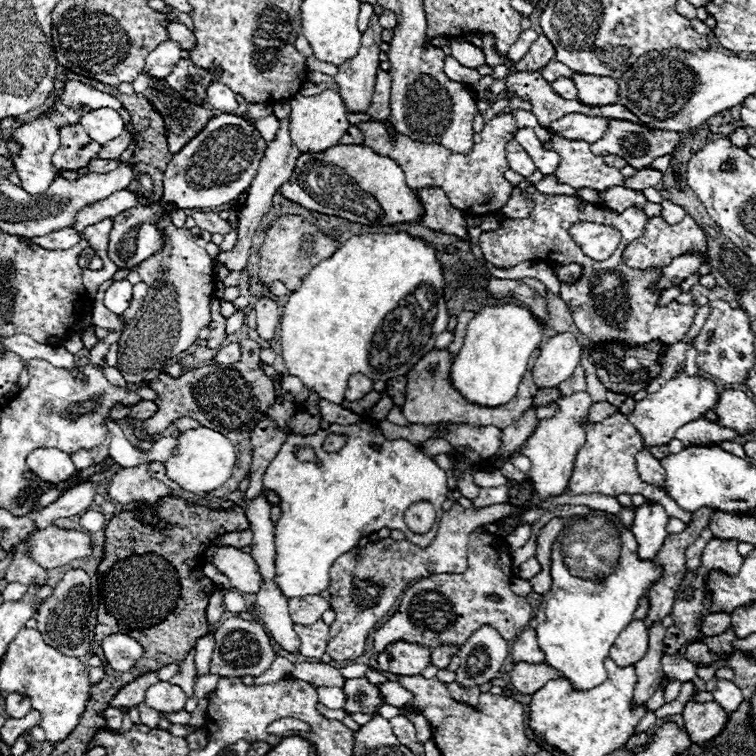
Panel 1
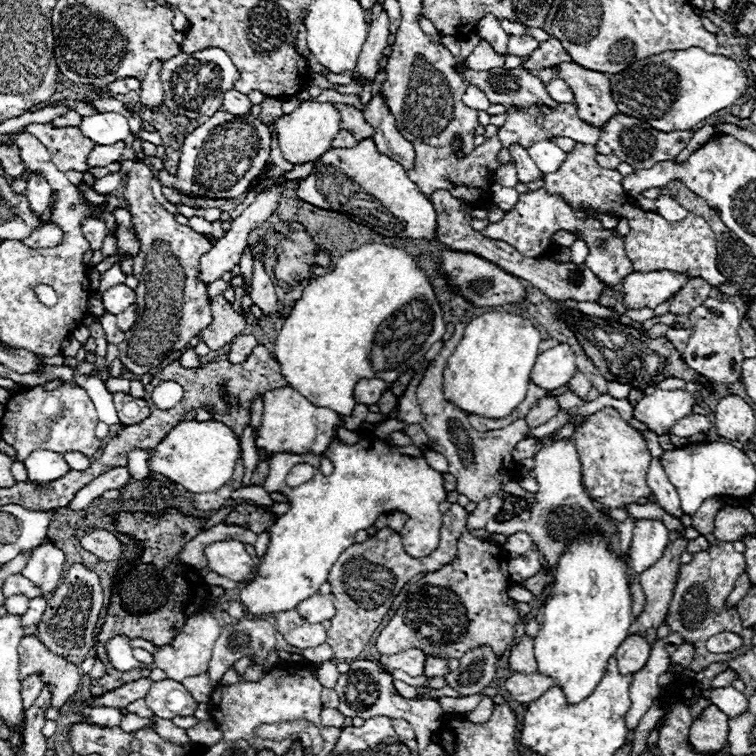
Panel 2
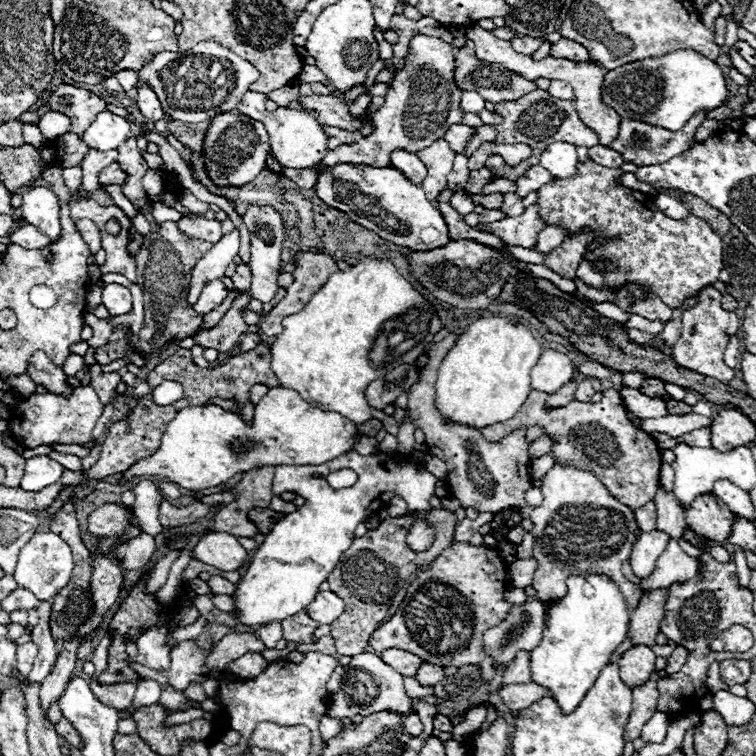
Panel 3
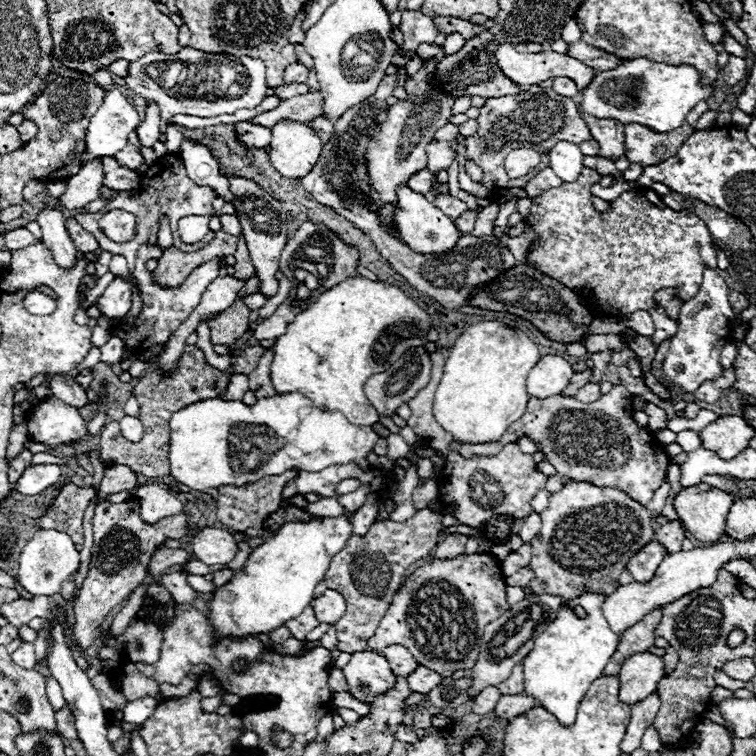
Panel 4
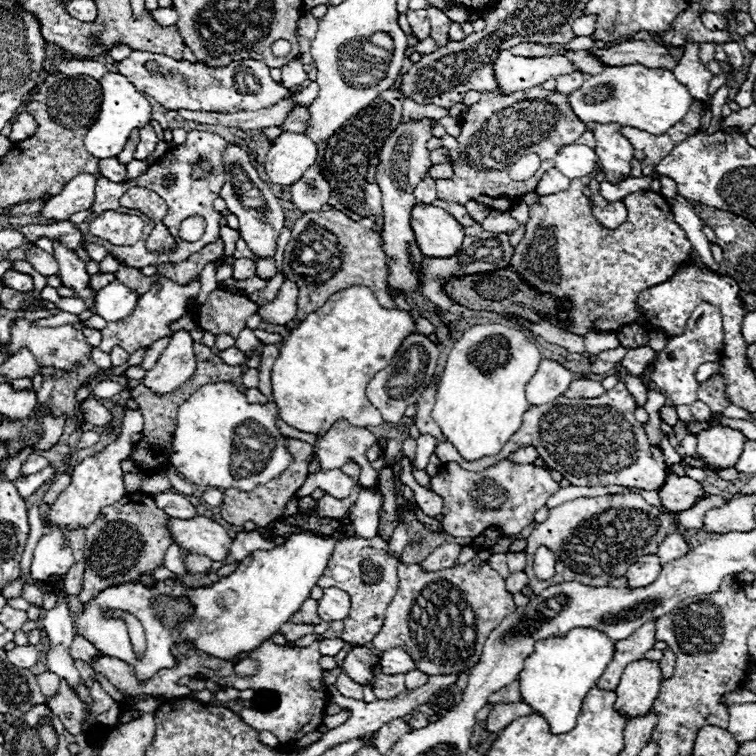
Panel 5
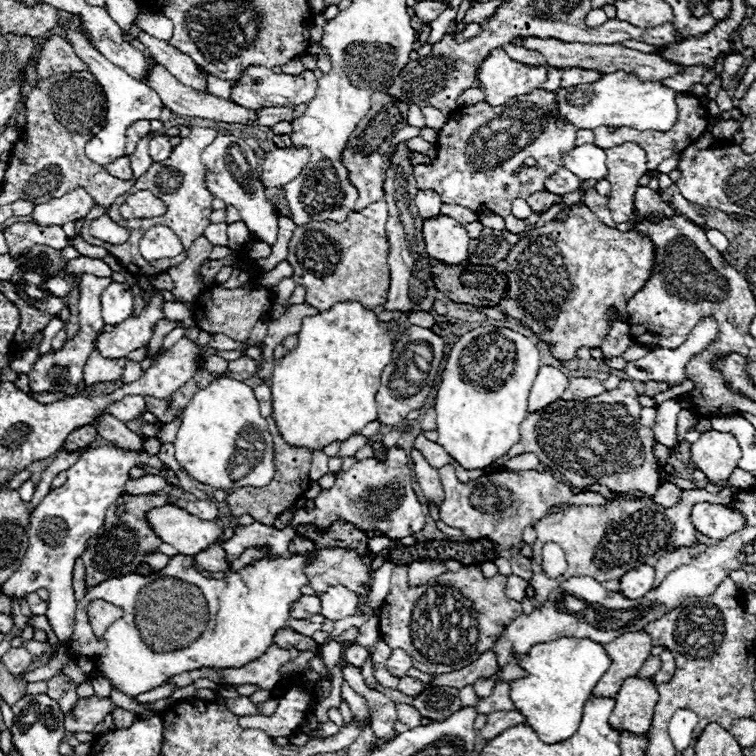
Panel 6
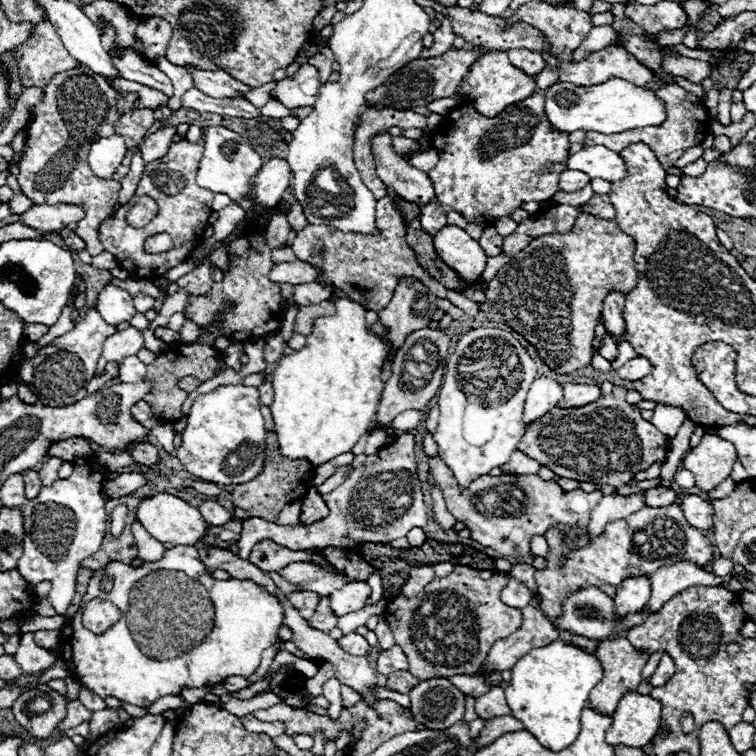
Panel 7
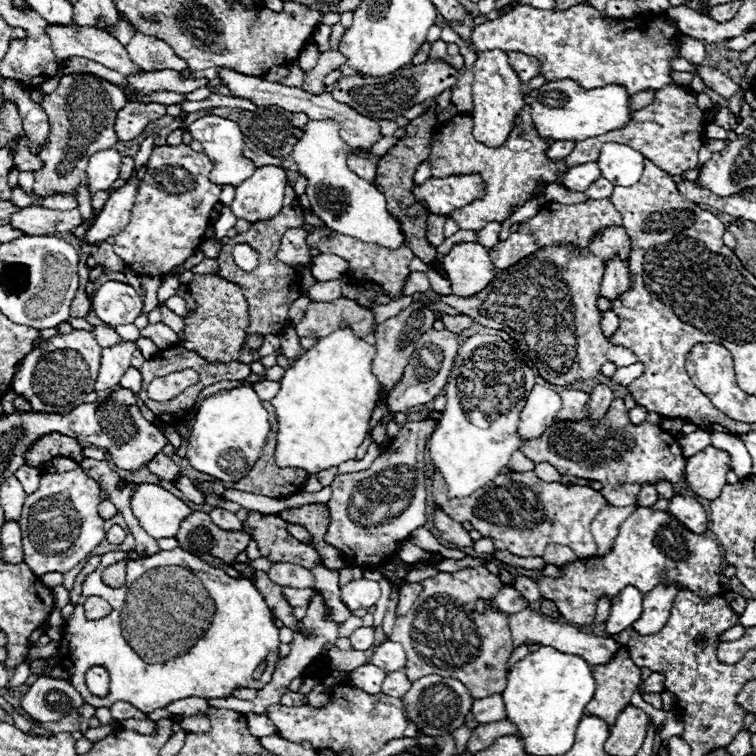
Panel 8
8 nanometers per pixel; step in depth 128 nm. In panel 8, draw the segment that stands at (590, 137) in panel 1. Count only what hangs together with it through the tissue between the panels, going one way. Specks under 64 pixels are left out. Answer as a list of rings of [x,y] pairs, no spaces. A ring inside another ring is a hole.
[[[524,106],[510,132],[510,140],[502,144],[502,148],[490,148],[472,136],[474,120],[470,114],[458,114],[448,124],[442,124],[432,136],[432,154],[428,162],[432,164],[432,176],[462,176],[470,172],[478,172],[484,178],[486,192],[480,200],[472,200],[466,208],[456,208],[450,216],[462,230],[480,230],[488,222],[504,222],[508,212],[524,206],[530,196],[538,190],[538,180],[546,184],[558,182],[558,166],[546,156],[546,150],[554,140],[544,140],[536,134],[532,124],[530,106]]]

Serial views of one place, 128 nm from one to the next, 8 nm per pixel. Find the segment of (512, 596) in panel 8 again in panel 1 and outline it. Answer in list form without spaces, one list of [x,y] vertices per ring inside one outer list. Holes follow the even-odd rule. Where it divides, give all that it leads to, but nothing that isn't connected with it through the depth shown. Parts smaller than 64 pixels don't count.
[[[532,556],[532,558],[528,558],[524,564],[520,564],[518,568],[520,568],[520,578],[522,578],[522,580],[530,580],[530,578],[534,578],[534,576],[542,570],[542,564]]]

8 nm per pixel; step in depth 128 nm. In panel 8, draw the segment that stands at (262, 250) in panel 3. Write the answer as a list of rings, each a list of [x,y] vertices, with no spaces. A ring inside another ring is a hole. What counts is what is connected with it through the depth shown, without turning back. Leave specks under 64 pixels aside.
[[[204,116],[204,118],[198,118],[194,120],[188,128],[186,128],[194,140],[198,140],[206,152],[208,152],[208,158],[214,162],[214,168],[210,172],[210,182],[214,184],[220,184],[220,186],[238,186],[242,184],[242,180],[246,180],[248,176],[252,176],[254,172],[254,164],[252,160],[248,160],[246,156],[242,156],[242,146],[244,146],[244,136],[240,132],[240,128],[232,122],[232,120],[226,120],[226,118],[220,118],[220,116]]]

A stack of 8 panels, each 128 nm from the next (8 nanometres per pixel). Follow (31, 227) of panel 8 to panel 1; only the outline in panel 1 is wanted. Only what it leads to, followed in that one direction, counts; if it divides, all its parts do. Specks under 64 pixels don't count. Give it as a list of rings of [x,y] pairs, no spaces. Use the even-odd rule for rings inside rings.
[[[124,128],[122,136],[118,136],[116,140],[110,140],[110,144],[104,144],[102,152],[98,156],[104,160],[116,160],[130,146],[130,142],[132,142],[132,134],[128,128]]]

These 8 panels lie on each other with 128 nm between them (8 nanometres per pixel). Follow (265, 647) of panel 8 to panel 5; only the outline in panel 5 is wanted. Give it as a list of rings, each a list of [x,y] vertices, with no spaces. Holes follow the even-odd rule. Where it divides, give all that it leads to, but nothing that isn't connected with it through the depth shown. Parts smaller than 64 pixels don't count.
[[[314,532],[290,534],[286,536],[284,544],[272,548],[270,552],[252,552],[246,560],[238,564],[234,574],[218,580],[210,588],[192,590],[173,579],[157,581],[154,588],[146,588],[142,584],[120,584],[106,588],[102,594],[86,604],[84,614],[76,620],[78,634],[90,640],[104,656],[120,658],[126,664],[134,666],[140,680],[152,678],[154,672],[158,672],[160,668],[174,666],[174,658],[170,654],[170,646],[174,642],[190,640],[196,644],[198,650],[214,658],[232,660],[240,652],[252,652],[254,648],[258,648],[258,644],[276,634],[280,626],[286,624],[300,610],[302,602],[310,596],[310,590],[316,586],[318,578],[326,570],[328,558],[340,538],[340,532],[334,532],[334,536],[318,536]],[[166,596],[174,596],[174,600]],[[112,608],[124,610],[142,622],[146,634],[146,652],[142,660],[136,658],[132,650],[126,622],[122,618],[106,616],[106,610]],[[190,608],[194,608],[194,616],[190,616],[190,620],[182,620],[192,612]],[[162,620],[166,620],[168,628]]]

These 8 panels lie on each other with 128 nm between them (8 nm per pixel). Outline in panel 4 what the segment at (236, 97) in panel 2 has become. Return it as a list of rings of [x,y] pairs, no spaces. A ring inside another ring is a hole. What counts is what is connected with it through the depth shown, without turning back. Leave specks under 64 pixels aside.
[[[280,120],[272,128],[270,162],[286,178],[306,176],[316,164],[322,150],[322,140],[304,122]]]

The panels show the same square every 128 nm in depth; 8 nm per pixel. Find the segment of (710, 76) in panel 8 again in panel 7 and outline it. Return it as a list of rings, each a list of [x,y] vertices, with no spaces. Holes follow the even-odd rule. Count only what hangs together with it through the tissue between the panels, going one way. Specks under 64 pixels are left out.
[[[664,56],[662,58],[662,70],[672,76],[682,76],[688,78],[690,82],[700,84],[704,78],[710,76],[710,64],[702,60],[692,60],[692,58],[676,58],[676,56]]]

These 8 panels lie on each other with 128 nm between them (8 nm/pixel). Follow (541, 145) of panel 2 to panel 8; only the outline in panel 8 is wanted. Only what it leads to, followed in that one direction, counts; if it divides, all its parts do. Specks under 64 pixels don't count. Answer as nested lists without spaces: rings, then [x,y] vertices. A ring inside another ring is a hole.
[[[604,144],[600,150],[600,160],[598,160],[598,168],[602,170],[602,178],[610,180],[614,186],[632,186],[640,180],[642,170],[644,170],[644,156],[624,144]]]

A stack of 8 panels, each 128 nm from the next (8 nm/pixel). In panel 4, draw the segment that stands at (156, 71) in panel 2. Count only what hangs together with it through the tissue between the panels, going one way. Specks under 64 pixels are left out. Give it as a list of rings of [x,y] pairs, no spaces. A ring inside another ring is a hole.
[[[148,100],[148,106],[144,110],[144,120],[136,128],[142,146],[154,146],[156,144],[156,140],[160,136],[160,122],[162,120],[160,120],[160,108],[158,108],[158,104],[154,104],[154,102]]]

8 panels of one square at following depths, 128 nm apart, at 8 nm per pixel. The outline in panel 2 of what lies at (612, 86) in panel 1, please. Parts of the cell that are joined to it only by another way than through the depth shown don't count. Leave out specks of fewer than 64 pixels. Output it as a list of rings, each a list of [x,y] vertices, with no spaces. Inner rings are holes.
[[[562,62],[558,64],[558,78],[570,84],[578,116],[588,124],[602,128],[602,124],[618,114],[618,108],[610,98],[610,78],[606,74],[586,70],[574,62]]]

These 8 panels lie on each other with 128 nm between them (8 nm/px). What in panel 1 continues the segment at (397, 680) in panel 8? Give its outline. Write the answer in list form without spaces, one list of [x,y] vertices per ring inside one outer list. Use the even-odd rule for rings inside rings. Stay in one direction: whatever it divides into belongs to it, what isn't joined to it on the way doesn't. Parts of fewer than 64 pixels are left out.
[[[442,646],[442,648],[434,648],[432,650],[432,664],[436,668],[446,668],[450,664],[450,658],[460,650],[460,646]]]

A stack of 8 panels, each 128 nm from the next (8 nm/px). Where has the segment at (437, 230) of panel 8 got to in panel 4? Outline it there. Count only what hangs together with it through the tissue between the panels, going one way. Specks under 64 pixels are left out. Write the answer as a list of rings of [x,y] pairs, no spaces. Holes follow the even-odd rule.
[[[428,168],[418,170],[418,172],[416,172],[414,176],[410,176],[410,180],[408,180],[408,186],[414,188],[414,192],[422,192],[424,196],[428,196],[430,184],[432,184],[432,174],[430,174]]]

